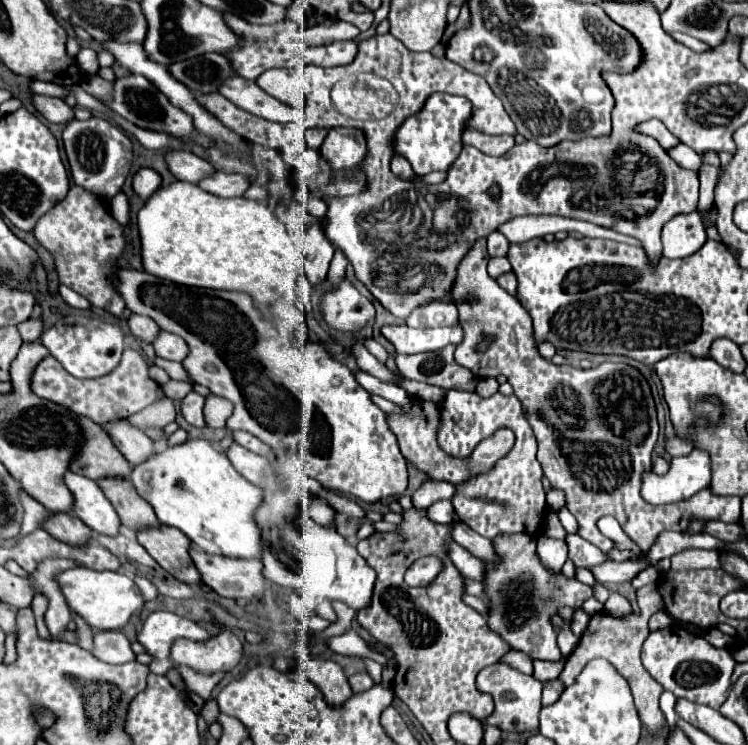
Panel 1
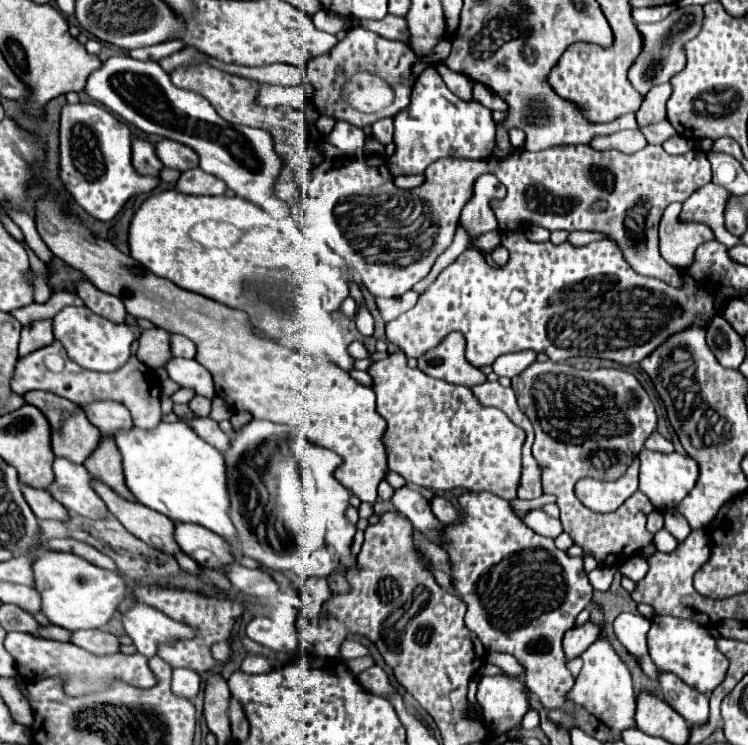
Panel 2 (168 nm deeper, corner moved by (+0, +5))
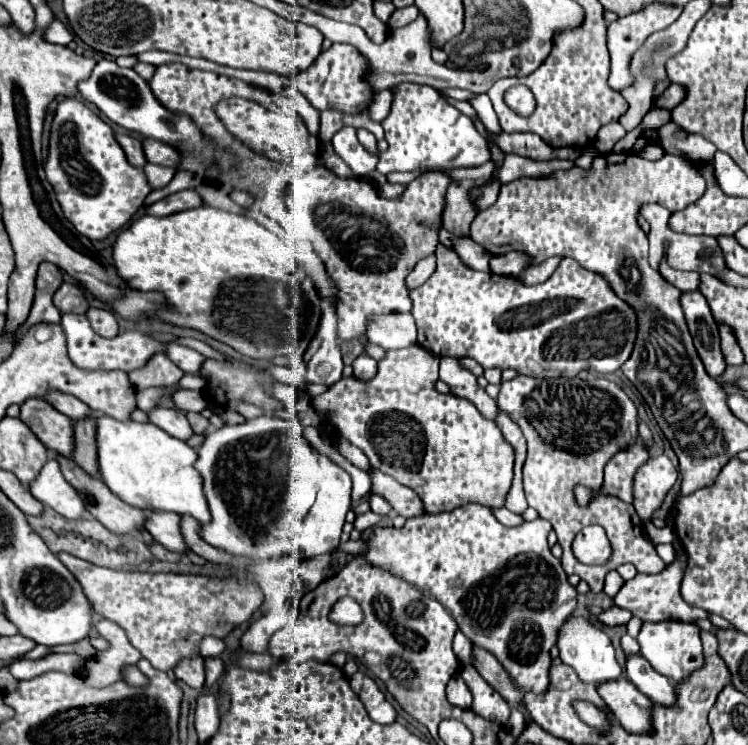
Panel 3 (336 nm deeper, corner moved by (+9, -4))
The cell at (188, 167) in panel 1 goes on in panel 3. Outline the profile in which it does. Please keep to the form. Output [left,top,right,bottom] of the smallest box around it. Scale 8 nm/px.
[142,139,180,167]

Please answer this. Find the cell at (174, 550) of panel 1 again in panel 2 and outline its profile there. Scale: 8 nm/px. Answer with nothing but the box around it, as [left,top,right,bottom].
[93,480,181,554]

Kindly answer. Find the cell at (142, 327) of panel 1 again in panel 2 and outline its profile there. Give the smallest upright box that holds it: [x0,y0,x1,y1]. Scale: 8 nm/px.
[137,328,171,368]

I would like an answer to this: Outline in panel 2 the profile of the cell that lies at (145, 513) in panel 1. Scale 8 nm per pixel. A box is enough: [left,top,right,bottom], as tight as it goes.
[83,436,135,500]

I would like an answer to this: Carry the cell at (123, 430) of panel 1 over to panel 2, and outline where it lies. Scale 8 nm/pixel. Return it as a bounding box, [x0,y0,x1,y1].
[83,402,133,438]

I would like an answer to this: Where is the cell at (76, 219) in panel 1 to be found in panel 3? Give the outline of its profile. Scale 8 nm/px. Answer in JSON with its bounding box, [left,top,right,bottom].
[86,307,118,339]

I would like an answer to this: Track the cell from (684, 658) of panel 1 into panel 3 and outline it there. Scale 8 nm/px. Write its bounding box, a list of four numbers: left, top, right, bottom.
[636,621,702,683]

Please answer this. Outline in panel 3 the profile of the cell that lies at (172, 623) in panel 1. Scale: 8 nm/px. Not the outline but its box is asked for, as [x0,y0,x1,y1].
[78,621,142,689]

